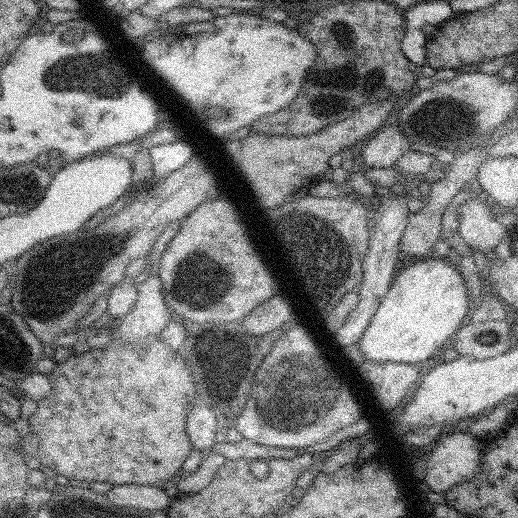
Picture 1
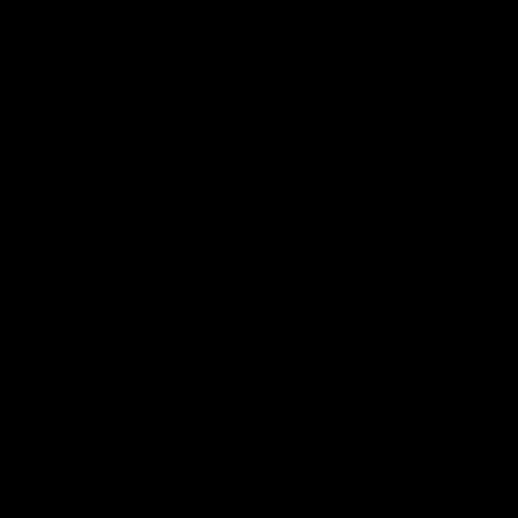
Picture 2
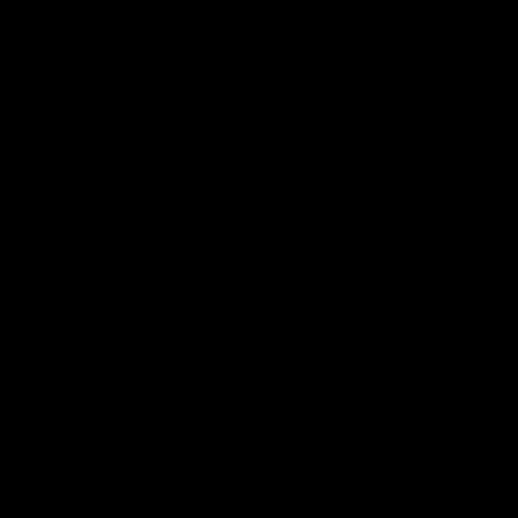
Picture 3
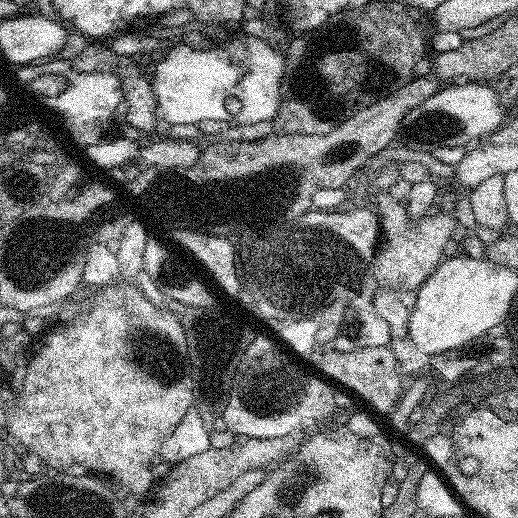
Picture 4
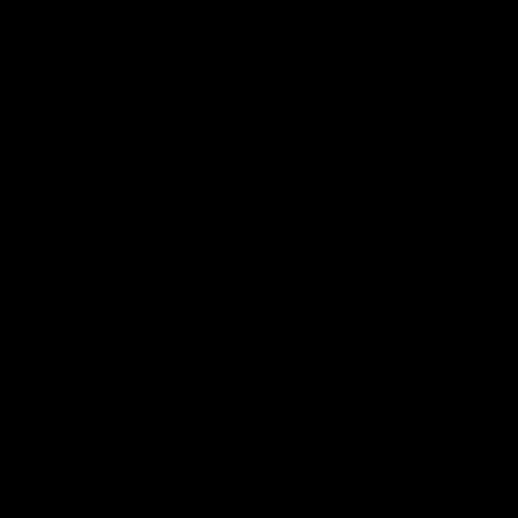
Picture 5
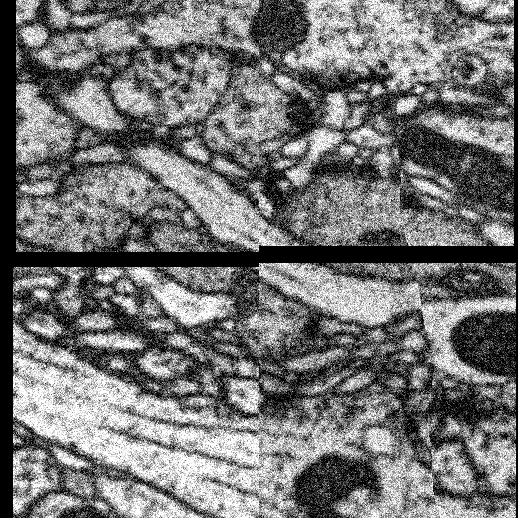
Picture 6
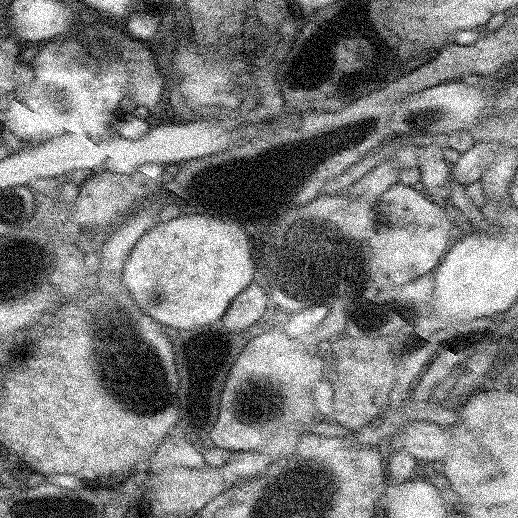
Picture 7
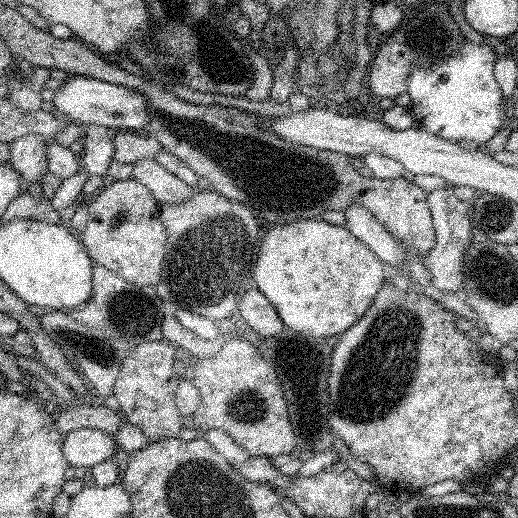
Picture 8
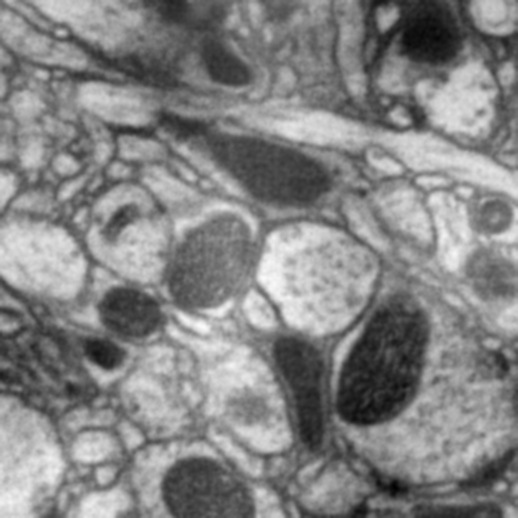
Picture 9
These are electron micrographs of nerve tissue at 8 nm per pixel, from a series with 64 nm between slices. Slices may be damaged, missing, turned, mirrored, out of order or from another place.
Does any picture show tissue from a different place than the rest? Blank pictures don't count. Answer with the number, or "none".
6

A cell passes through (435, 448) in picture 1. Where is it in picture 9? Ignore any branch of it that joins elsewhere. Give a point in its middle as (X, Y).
(90, 447)

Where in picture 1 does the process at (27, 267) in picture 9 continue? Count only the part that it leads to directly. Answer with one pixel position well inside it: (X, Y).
(425, 304)

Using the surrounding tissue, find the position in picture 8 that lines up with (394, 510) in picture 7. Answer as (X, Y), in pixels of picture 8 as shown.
(112, 517)

